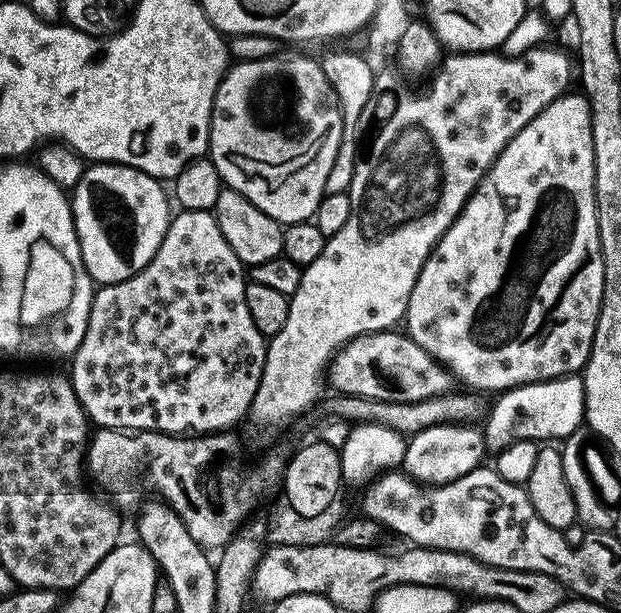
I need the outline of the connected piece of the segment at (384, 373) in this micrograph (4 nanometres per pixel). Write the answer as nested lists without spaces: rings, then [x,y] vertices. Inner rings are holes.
[[[384,331],[355,337],[344,346],[329,367],[329,381],[343,395],[369,397],[372,401],[413,403],[444,396],[452,388],[453,377],[406,332]]]

